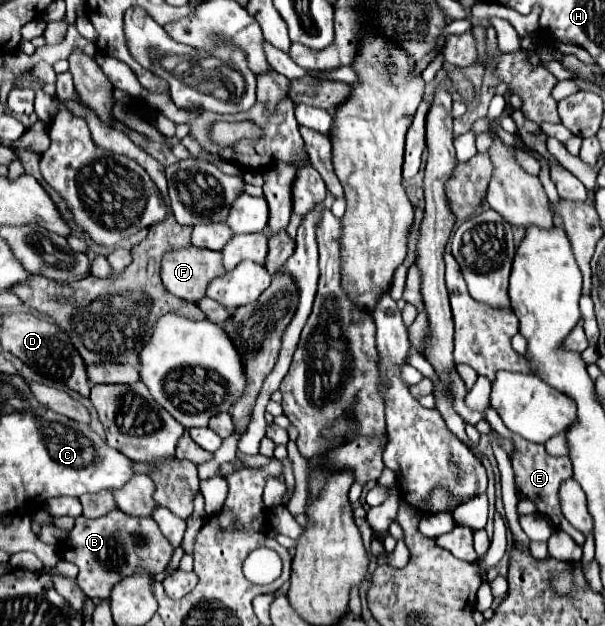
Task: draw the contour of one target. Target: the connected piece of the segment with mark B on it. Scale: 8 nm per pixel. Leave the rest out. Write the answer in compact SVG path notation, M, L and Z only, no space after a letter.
M120 509L110 511L104 517L98 519L86 519L78 517L74 529L66 537L66 541L60 545L62 557L70 563L74 563L80 573L76 577L80 589L88 597L108 597L112 587L126 575L134 573L136 567L150 569L150 573L160 573L166 569L166 565L172 559L174 547L162 531L158 529L158 523L152 517L134 517Z

